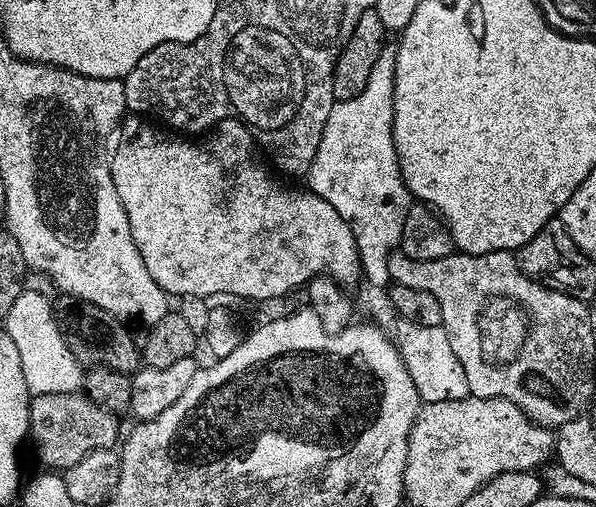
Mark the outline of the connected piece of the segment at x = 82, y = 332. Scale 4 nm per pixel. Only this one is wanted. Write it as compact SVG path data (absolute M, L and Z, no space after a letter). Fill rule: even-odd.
M74 300L69 304L71 306L60 310L57 319L66 336L68 348L74 353L74 359L84 368L103 366L121 374L133 375L140 366L140 346L139 343L138 346L134 343L134 338L126 327L129 325L91 302Z

